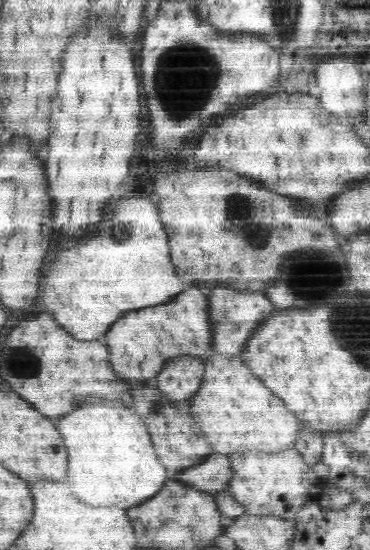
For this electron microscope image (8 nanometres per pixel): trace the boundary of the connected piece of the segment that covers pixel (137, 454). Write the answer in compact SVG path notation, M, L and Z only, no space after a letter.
M94 400L84 404L76 412L60 418L58 428L66 440L70 454L68 482L72 486L72 492L76 498L90 506L120 506L120 508L140 506L142 502L154 498L156 492L160 492L164 484L170 480L168 478L170 472L162 466L160 458L156 456L148 426L142 422L134 408L130 410L128 406L118 402Z

